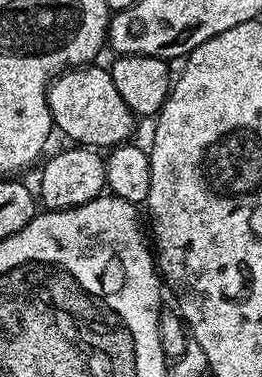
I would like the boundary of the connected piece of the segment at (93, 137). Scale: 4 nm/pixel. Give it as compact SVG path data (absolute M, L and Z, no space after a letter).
M98 63L79 65L76 69L67 69L65 73L58 74L50 83L50 90L46 93L50 114L54 120L54 129L67 137L67 142L74 145L97 147L106 151L115 145L124 145L131 140L134 133L136 118L128 103L120 99L120 91L116 91L116 83L112 83L109 68L98 66Z

